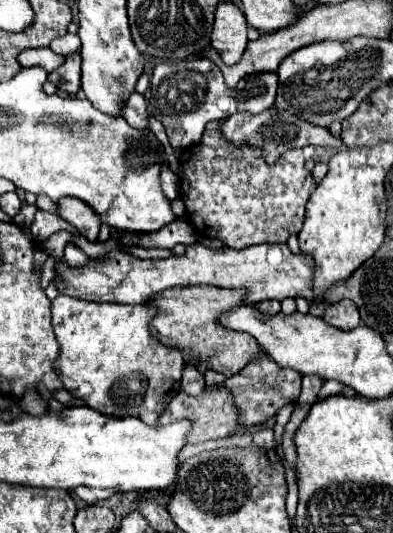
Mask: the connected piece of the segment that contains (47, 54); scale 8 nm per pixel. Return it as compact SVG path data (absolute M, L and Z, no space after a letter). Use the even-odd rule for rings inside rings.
M24 49L18 55L18 63L22 67L42 67L44 71L52 73L60 63L64 63L62 55L56 55L52 49Z

